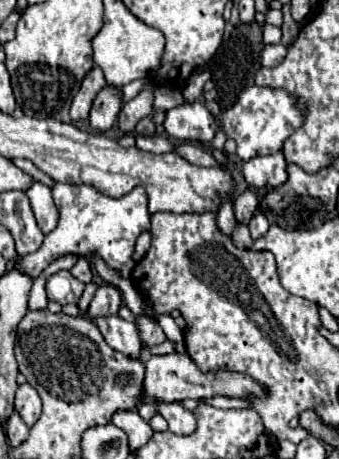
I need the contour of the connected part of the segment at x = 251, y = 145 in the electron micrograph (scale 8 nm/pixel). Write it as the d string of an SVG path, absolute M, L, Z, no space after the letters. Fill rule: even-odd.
M247 87L245 93L237 99L233 107L223 109L221 125L227 133L227 137L233 137L237 141L237 157L243 161L249 161L251 157L259 155L271 155L283 149L283 141L301 127L305 111L297 107L295 99L281 91L281 89L267 89L267 87Z

